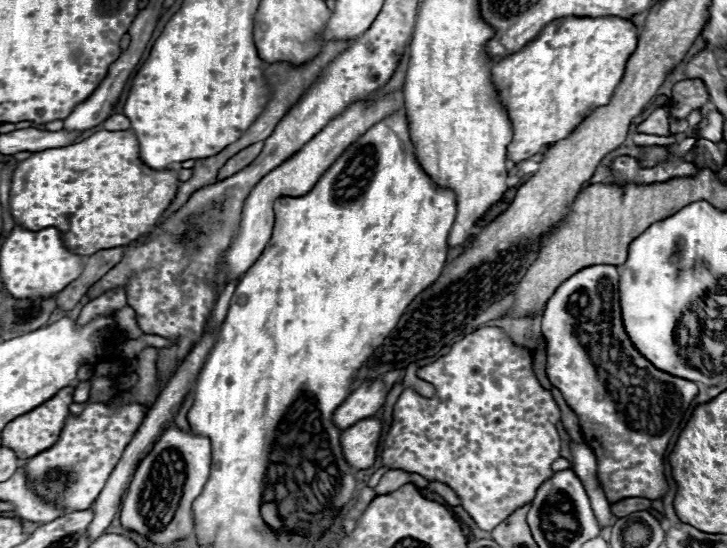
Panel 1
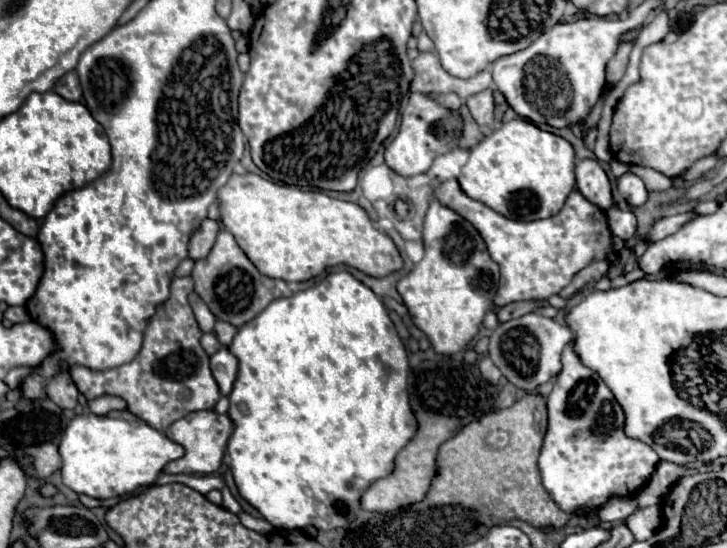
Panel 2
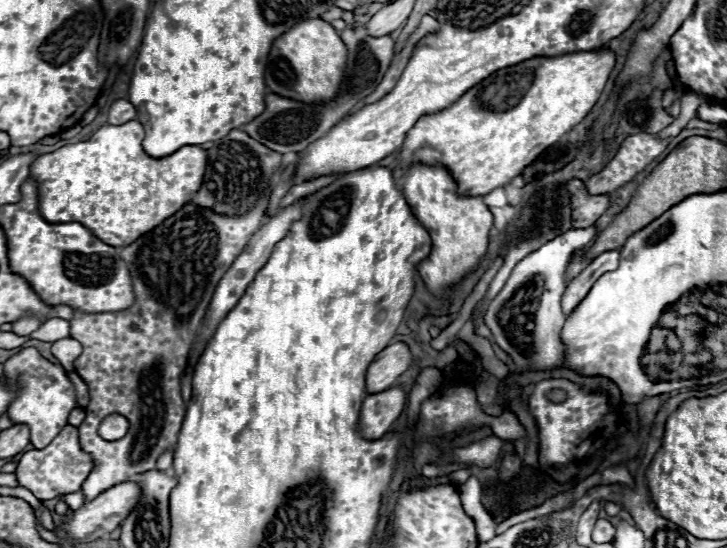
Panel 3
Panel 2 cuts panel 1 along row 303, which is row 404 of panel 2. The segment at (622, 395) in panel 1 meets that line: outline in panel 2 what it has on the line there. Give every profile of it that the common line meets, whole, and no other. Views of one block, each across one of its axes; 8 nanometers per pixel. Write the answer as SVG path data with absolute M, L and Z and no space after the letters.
M570 342L562 352L562 372L548 396L548 432L540 454L542 482L566 512L582 506L600 508L612 496L632 496L650 480L658 454L624 434L624 412L604 380L582 364Z

